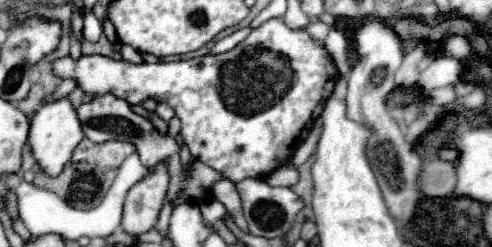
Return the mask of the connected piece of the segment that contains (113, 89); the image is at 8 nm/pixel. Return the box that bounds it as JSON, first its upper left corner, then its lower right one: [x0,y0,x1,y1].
[52,19,338,183]

